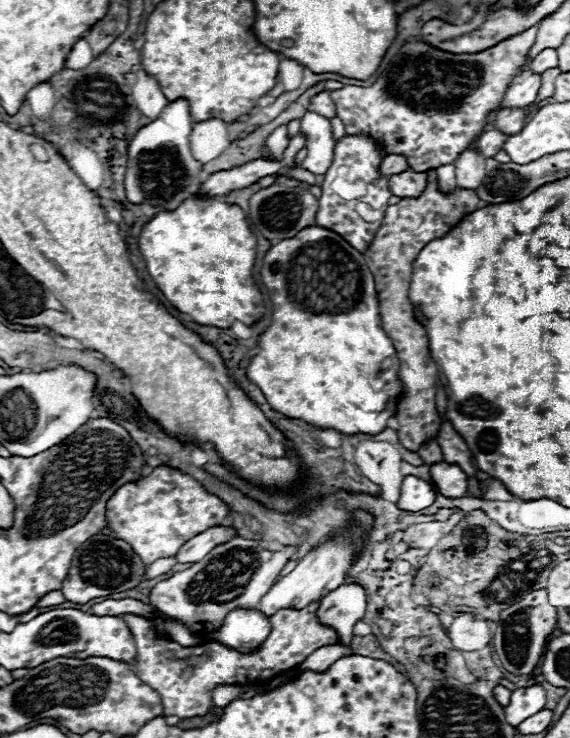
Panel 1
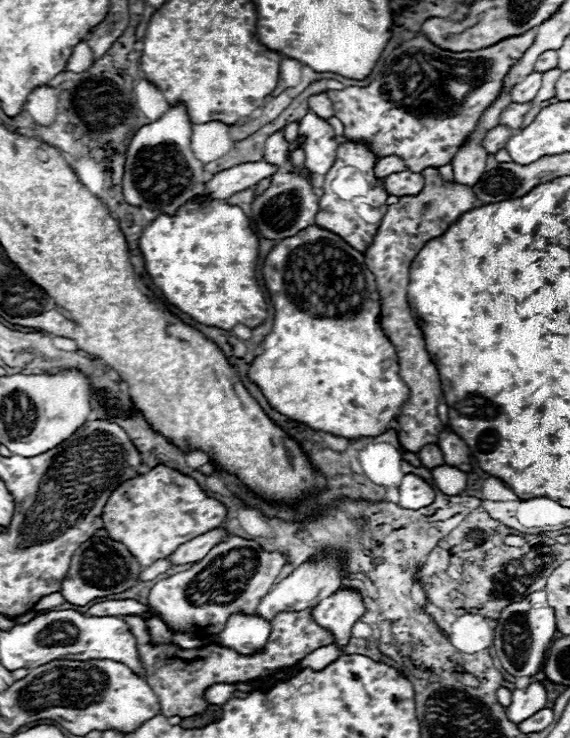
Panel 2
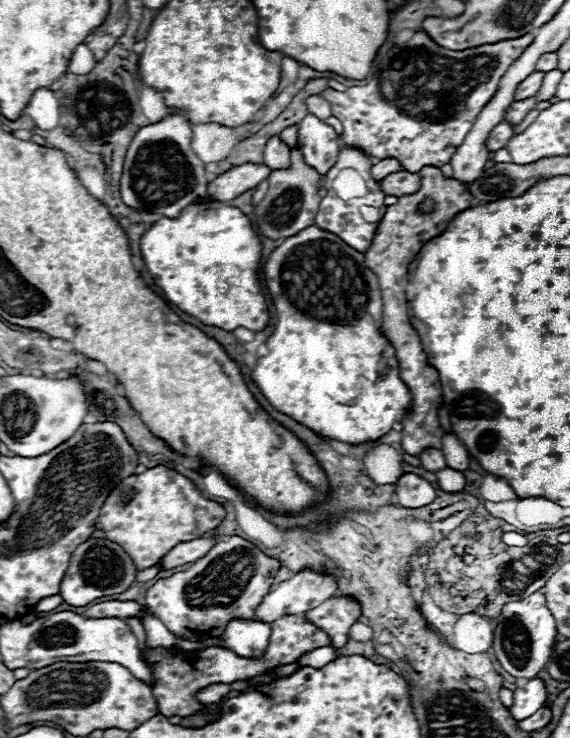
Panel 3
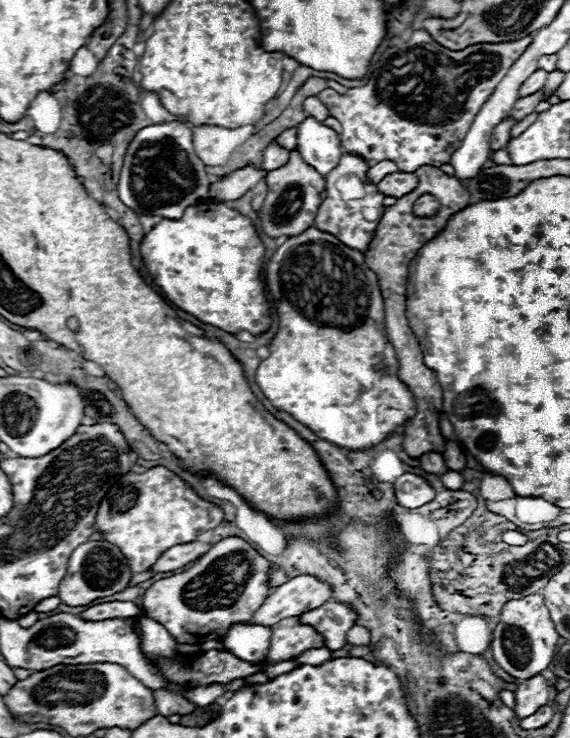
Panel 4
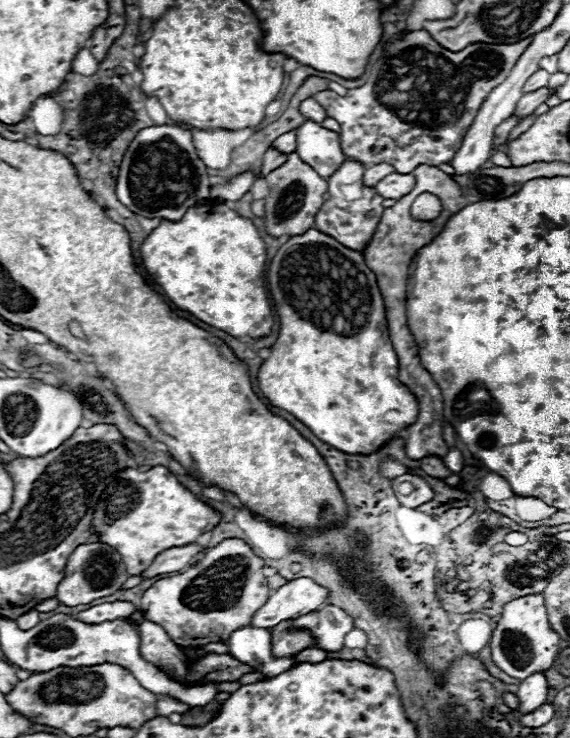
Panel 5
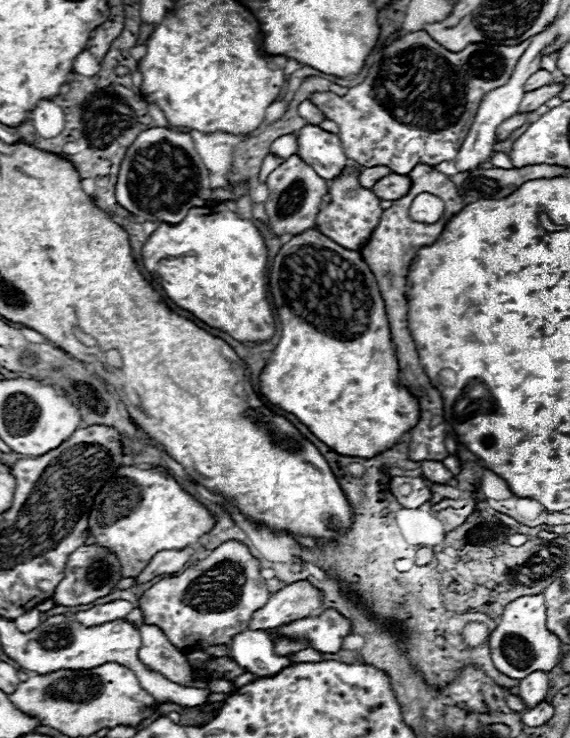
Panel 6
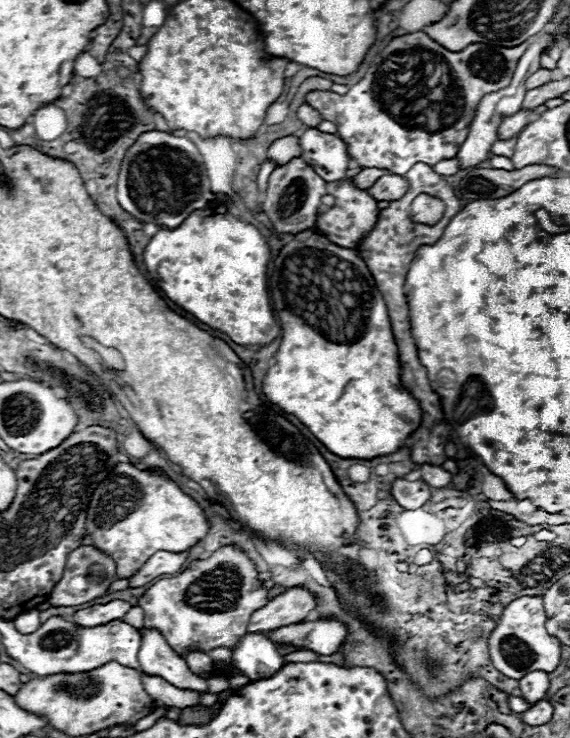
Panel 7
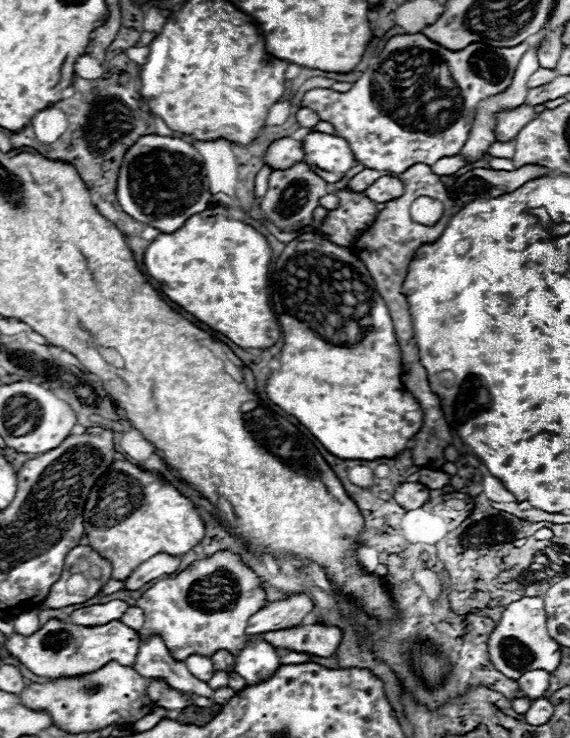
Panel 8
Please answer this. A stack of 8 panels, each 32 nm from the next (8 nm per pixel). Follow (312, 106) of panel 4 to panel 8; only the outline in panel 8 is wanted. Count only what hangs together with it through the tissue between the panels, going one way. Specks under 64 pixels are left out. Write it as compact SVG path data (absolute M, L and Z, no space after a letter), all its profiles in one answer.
M300 108L296 112L296 118L298 118L300 126L304 126L304 128L312 128L312 126L316 126L316 122L320 122L320 116L310 108Z

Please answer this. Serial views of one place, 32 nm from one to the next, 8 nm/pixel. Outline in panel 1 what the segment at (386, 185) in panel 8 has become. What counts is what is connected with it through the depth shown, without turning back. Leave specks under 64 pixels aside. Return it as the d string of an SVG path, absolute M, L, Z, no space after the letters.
M402 172L402 174L394 174L390 176L390 182L388 182L390 190L394 196L400 196L400 198L418 198L426 186L428 186L428 174L424 172Z

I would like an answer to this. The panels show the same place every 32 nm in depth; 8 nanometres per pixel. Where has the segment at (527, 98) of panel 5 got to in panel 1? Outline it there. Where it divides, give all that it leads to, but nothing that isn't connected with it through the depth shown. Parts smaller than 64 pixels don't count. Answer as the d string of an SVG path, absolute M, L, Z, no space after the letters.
M520 108L520 110L500 110L496 114L496 120L494 120L494 128L500 130L502 134L506 136L512 136L516 132L522 130L522 122L524 122L524 110L526 108Z

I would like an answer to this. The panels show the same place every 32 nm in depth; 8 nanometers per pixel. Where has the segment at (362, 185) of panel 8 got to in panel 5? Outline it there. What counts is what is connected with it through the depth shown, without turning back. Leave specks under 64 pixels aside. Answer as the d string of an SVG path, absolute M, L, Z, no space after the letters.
M386 162L376 164L376 166L372 166L372 168L368 168L368 170L364 172L364 184L376 186L376 182L380 182L384 176L388 176L388 174L392 174L392 172L394 172L394 166L392 166L392 164L386 164Z

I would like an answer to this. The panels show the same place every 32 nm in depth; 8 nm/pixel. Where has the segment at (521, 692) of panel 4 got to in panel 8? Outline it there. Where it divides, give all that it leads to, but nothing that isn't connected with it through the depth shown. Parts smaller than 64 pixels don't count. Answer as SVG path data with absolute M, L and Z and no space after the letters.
M530 670L530 672L526 672L526 674L522 674L518 678L520 690L532 702L536 698L542 698L544 696L544 692L548 690L548 682L550 682L550 674L546 670Z

